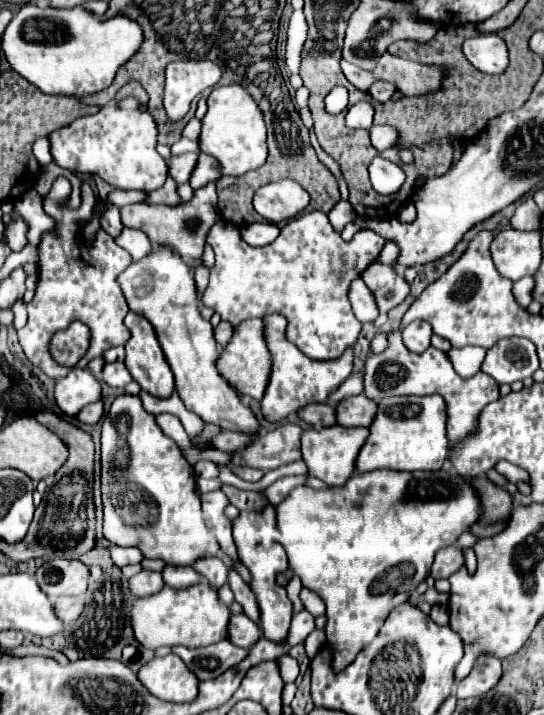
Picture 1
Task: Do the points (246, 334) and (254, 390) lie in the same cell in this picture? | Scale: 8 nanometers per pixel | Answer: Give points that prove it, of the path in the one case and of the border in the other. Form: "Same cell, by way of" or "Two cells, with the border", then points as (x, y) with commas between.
Same cell, by way of (249, 363)

